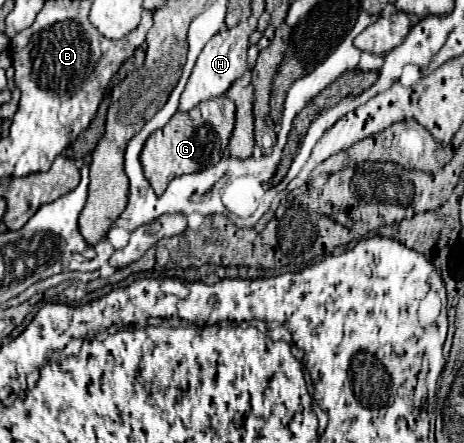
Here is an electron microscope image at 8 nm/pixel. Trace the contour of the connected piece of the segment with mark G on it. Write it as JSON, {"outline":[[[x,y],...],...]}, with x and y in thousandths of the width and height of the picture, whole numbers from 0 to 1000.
{"outline":[[[461,219],[405,255],[375,255],[349,291],[332,296],[315,314],[302,345],[302,368],[310,381],[310,400],[323,409],[336,440],[349,440],[371,404],[435,386],[474,363],[487,314],[504,291],[504,246],[509,242],[491,219]]]}

